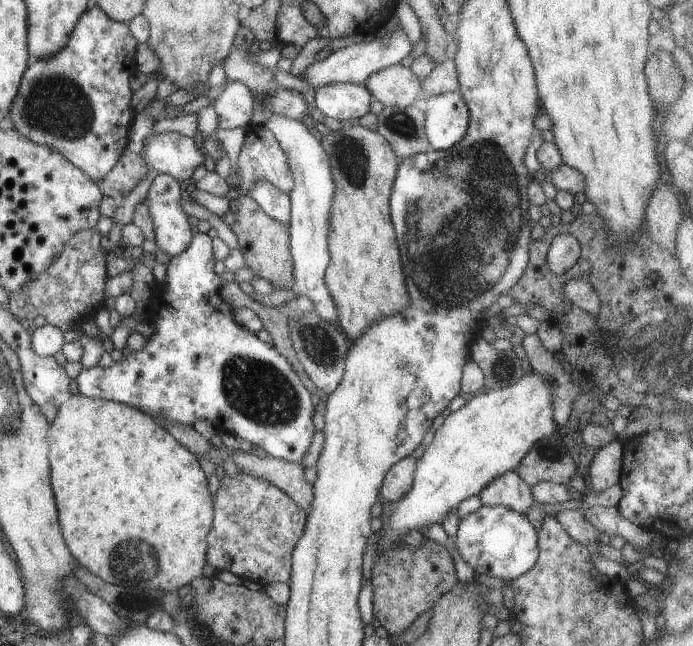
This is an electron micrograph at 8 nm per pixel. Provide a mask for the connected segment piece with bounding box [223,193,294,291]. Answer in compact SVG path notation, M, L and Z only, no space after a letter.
M244 193L229 197L230 208L223 216L238 239L238 249L242 252L245 267L257 277L268 280L275 290L294 288L294 262L290 252L290 228L274 218L270 218L260 205Z

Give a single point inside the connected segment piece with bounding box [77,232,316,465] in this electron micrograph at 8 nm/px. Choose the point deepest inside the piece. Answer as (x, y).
(200, 363)

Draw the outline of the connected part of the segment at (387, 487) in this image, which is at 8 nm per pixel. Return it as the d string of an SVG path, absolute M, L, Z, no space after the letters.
M408 456L399 460L384 477L384 482L380 491L381 502L393 502L402 500L414 484L414 472L416 472L416 458Z

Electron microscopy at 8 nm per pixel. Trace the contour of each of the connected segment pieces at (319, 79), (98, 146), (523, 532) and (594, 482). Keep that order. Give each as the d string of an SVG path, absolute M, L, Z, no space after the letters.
M402 26L400 30L387 30L377 33L371 42L360 42L352 44L347 48L334 51L328 58L316 61L313 65L308 66L300 79L307 81L314 89L328 86L334 83L352 83L362 84L375 72L389 67L390 65L400 63L404 60L412 49L415 48Z
M99 6L86 8L72 30L68 44L58 54L46 60L30 61L10 106L12 129L24 134L34 144L58 150L68 162L93 180L102 180L114 168L128 144L129 128L134 120L130 77L136 69L138 40L130 34L128 23L112 20Z
M482 505L476 512L459 518L457 535L454 538L460 556L466 560L476 574L486 574L500 578L508 583L528 572L536 564L539 557L538 531L528 520L527 514L520 514L516 510L510 510L506 506L484 506Z
M616 438L602 446L590 466L589 490L600 492L620 482L623 465L623 444Z

